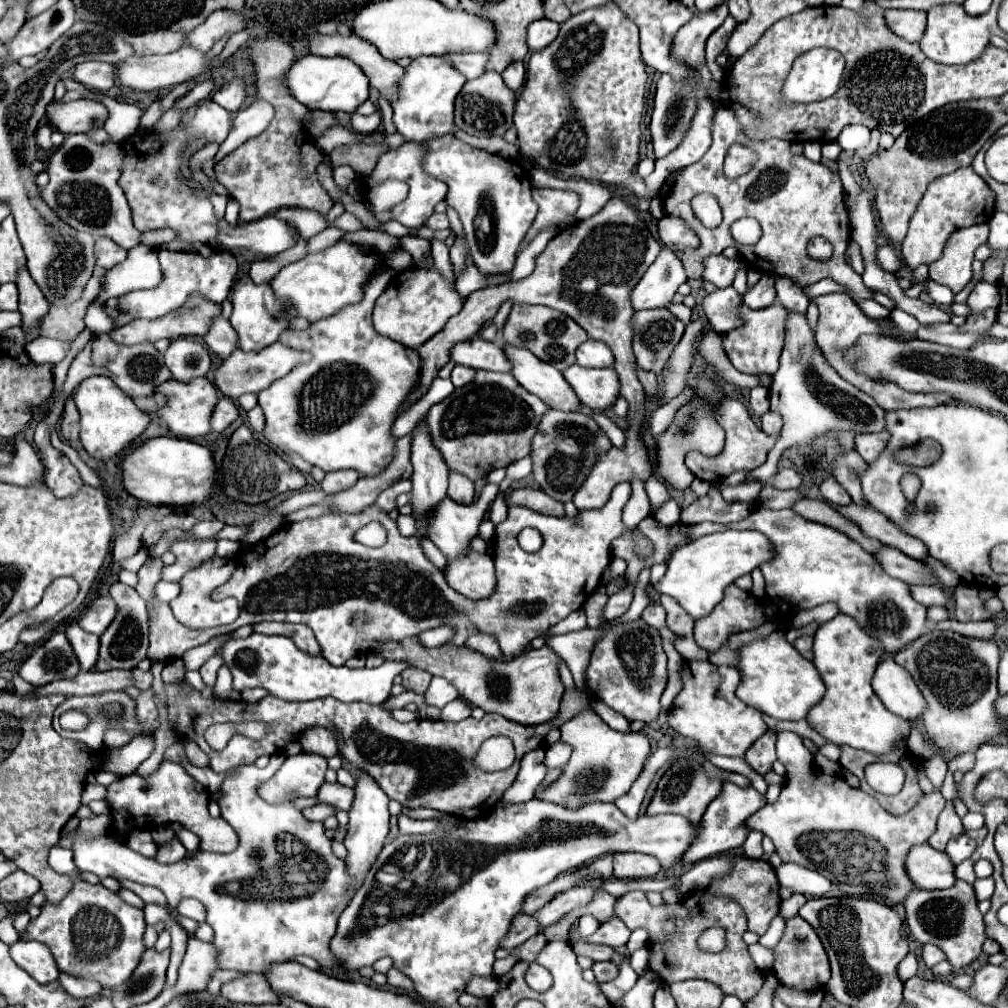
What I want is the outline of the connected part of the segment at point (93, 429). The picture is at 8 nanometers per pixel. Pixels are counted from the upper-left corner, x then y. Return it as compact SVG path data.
M87 377L73 393L73 401L81 415L81 445L95 459L109 459L117 455L135 437L139 437L149 423L149 415L137 409L133 399L129 395L123 395L123 391L107 377Z

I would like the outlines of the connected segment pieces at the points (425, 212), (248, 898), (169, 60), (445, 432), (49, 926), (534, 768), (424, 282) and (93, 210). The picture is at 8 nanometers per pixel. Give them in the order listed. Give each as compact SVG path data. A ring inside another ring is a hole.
M409 141L409 143L403 143L401 147L397 149L389 149L387 153L383 153L377 161L377 167L373 171L373 175L369 179L365 179L365 187L371 187L373 183L377 181L383 181L383 179L399 179L399 181L405 181L409 185L409 195L403 203L395 205L391 211L393 211L393 219L397 219L399 223L403 223L405 227L421 227L425 225L425 221L431 217L433 213L433 207L445 199L445 193L447 193L447 185L435 177L431 177L425 169L423 169L423 143L415 143L415 141Z
M277 753L270 756L265 768L243 765L237 775L221 785L219 791L223 797L217 803L221 817L231 821L231 827L239 835L235 851L197 851L175 865L159 865L131 851L125 843L103 835L89 841L73 841L79 871L153 885L165 893L171 907L183 897L199 899L211 917L219 969L259 973L269 963L289 961L297 955L313 957L323 969L339 967L329 951L329 941L335 935L341 911L349 903L345 895L349 885L345 861L333 855L331 839L325 835L323 825L307 821L293 799L271 805L255 793L257 785L271 778L285 759L284 754ZM231 881L239 881L239 897L227 893L225 883Z
M181 47L167 55L151 55L151 57L131 55L127 61L119 61L119 65L115 65L115 79L119 79L121 87L127 87L127 89L153 91L161 87L179 85L183 81L197 77L203 71L203 65L205 65L205 53L195 51L191 47Z
M477 371L475 381L455 389L447 399L429 409L427 427L449 469L475 481L485 477L491 469L507 467L529 455L535 429L547 411L547 403L527 393L511 373Z
M77 877L63 901L41 907L41 915L29 921L21 939L45 943L63 973L99 981L105 991L113 991L123 985L139 965L145 953L143 931L145 917L141 909L123 903L103 885L91 885Z
M543 747L523 755L521 765L519 765L519 773L517 773L514 783L503 795L502 800L505 803L519 804L534 798L535 792L546 774L543 757L545 757Z
M407 269L401 271L377 299L373 323L381 335L407 345L409 349L417 349L429 337L441 331L447 319L459 313L461 307L463 299L455 291L455 287L445 283L435 269Z
M67 135L63 145L51 155L47 173L49 185L41 191L43 201L73 229L87 231L93 237L109 237L123 249L133 249L141 243L141 233L133 227L131 209L123 189L117 185L121 175L121 145L93 143L85 135Z

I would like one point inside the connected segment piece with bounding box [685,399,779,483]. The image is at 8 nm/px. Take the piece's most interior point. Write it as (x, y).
(746, 446)

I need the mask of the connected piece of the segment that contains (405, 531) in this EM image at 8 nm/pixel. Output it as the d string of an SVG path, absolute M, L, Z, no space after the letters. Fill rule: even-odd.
M401 515L399 519L397 519L397 527L399 527L399 531L401 531L401 535L405 535L405 537L411 537L411 535L415 535L415 519L411 517L411 515Z

